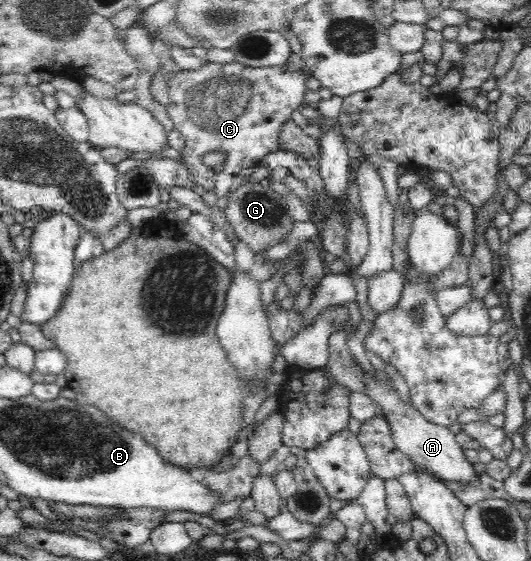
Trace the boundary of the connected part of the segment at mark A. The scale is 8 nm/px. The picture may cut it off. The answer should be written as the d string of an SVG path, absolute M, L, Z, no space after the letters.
M368 376L364 394L382 408L382 412L392 428L390 438L396 447L410 458L412 463L430 471L434 477L440 478L440 481L472 483L477 480L478 474L474 471L474 464L467 460L463 449L457 444L454 434L450 433L448 427L428 422L414 406L404 406L402 400L396 396L396 392L392 388L388 388L388 384L382 380L382 376L380 376L380 382L376 382L372 376Z

